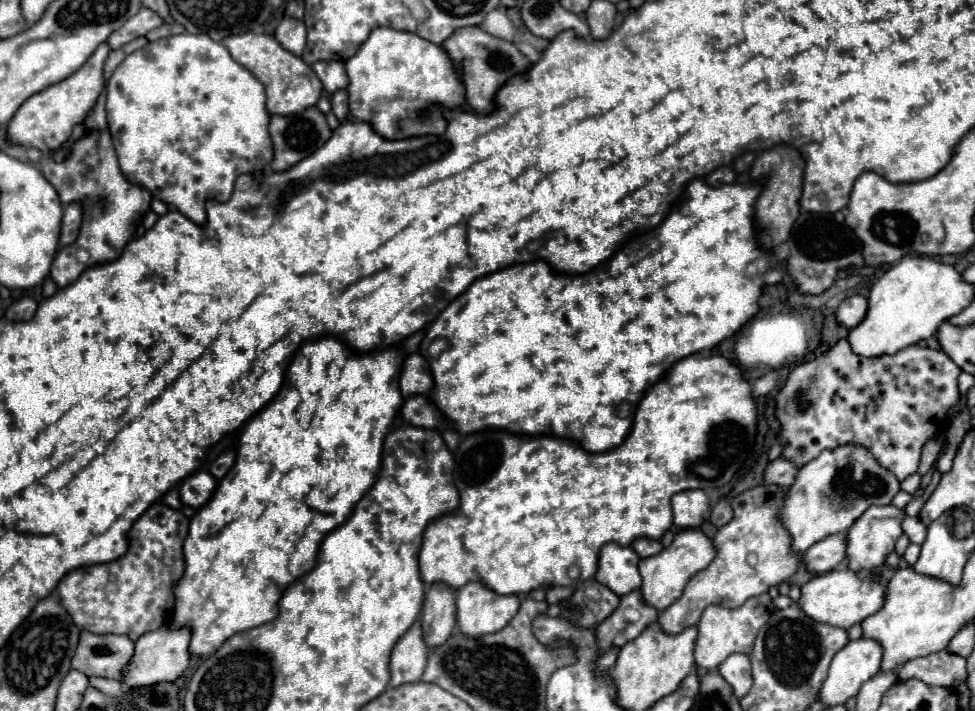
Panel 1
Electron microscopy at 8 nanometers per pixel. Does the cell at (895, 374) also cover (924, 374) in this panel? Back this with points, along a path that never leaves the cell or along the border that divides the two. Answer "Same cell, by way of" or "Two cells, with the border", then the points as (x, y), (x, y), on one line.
Same cell, by way of (909, 374)

